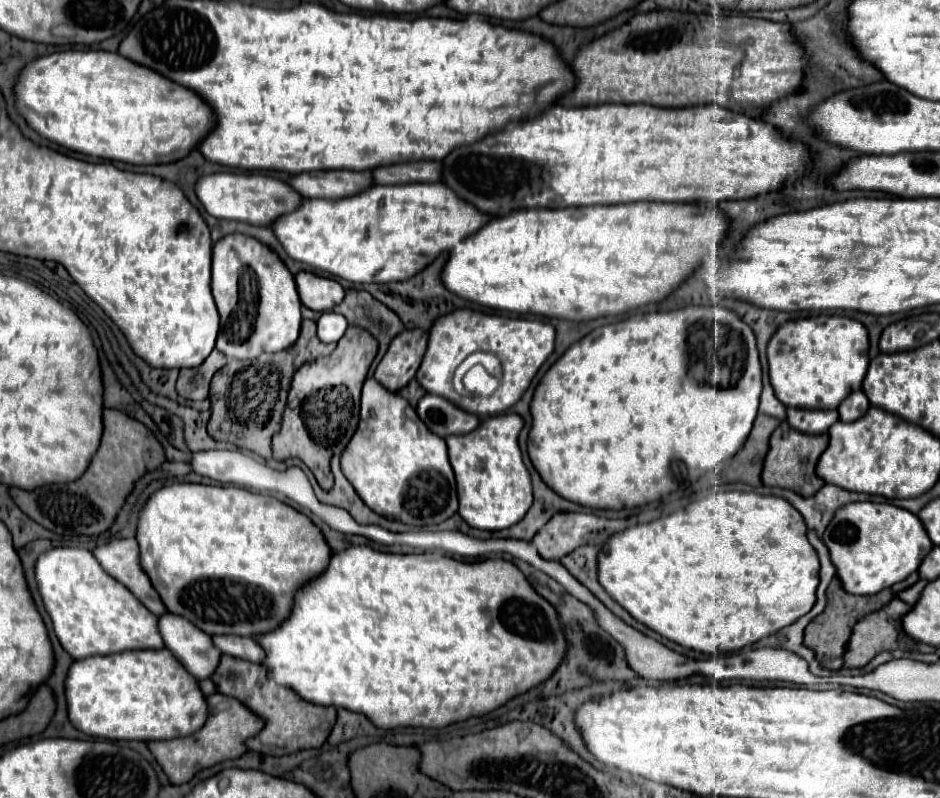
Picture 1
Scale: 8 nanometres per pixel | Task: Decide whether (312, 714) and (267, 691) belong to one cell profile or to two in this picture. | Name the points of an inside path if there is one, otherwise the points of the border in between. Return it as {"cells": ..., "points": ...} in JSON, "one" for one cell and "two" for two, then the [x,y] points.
{"cells":"one","points":[[278,704]]}

